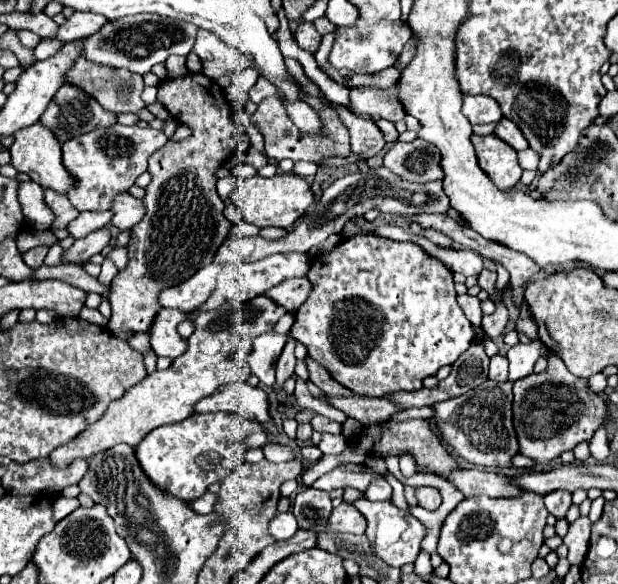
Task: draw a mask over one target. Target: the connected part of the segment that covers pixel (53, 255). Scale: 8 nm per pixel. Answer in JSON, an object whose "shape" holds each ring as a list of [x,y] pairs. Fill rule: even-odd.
{"shape":[[[55,243],[52,247],[49,248],[48,254],[44,260],[45,264],[49,267],[58,266],[61,264],[60,257],[63,252],[60,243]]]}

